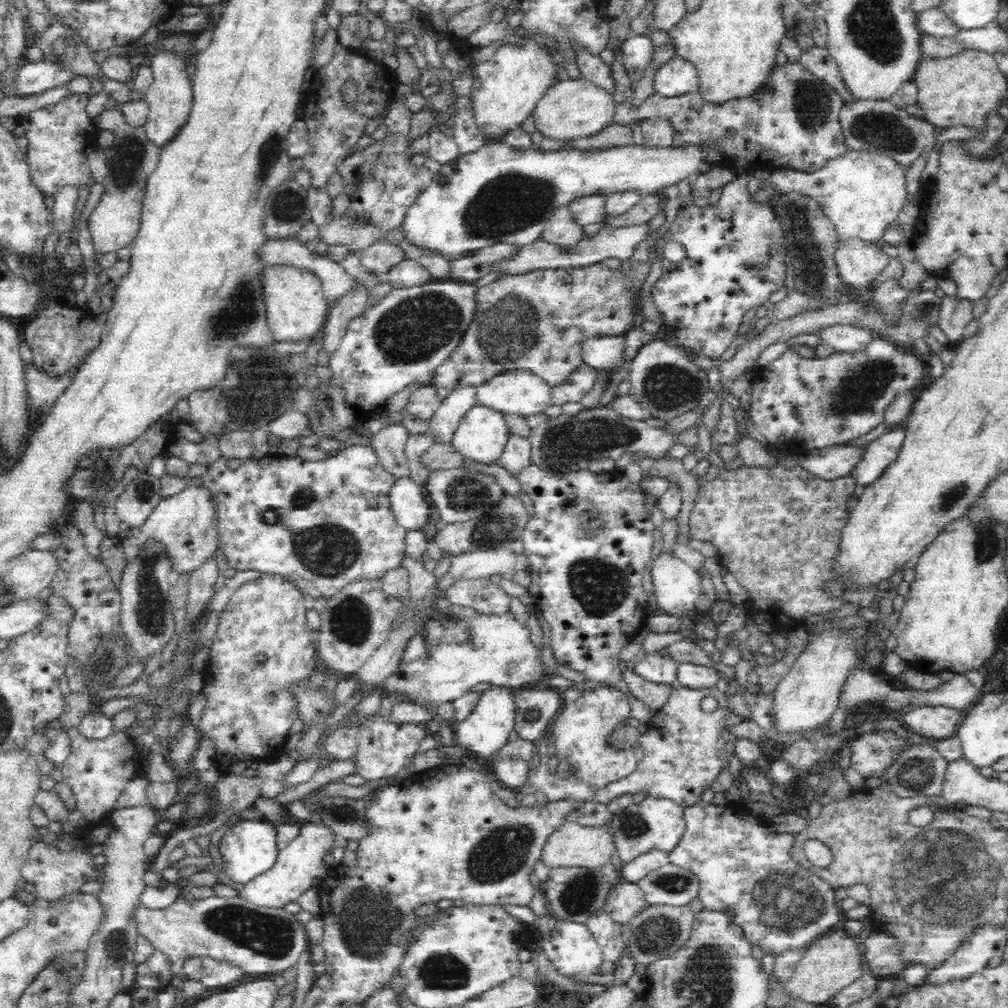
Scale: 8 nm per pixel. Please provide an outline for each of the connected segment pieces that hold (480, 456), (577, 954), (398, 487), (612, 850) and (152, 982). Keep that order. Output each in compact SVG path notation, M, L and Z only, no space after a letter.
M476 402L458 420L450 443L474 461L492 463L500 458L509 432L500 411Z
M558 919L544 940L542 951L564 975L589 975L603 959L601 949L585 923Z
M394 477L388 488L388 505L395 520L404 528L421 528L428 518L428 505L421 485L411 477Z
M602 823L598 826L582 826L581 824L560 824L550 834L542 848L542 859L548 866L585 866L594 870L614 862L616 854L616 835Z
M152 947L146 954L146 958L135 964L136 984L140 986L150 986L161 990L178 978L174 974L172 958L168 952Z

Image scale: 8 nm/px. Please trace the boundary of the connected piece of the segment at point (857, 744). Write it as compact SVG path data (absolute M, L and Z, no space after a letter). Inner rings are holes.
M880 732L866 734L864 738L851 738L851 750L854 752L852 756L851 766L859 771L866 780L874 778L889 761L891 754L896 749L904 748L904 742L892 732Z

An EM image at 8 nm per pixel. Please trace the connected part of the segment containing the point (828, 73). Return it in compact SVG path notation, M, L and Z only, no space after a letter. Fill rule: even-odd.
M813 47L810 51L802 53L801 58L804 65L824 79L836 95L840 97L843 104L861 100L844 81L844 77L838 68L838 63L829 53L827 48Z

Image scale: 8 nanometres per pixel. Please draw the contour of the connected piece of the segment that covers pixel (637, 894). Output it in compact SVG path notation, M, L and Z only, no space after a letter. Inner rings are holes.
M622 879L607 892L603 910L610 912L614 920L629 923L644 907L647 907L642 891L628 880Z

